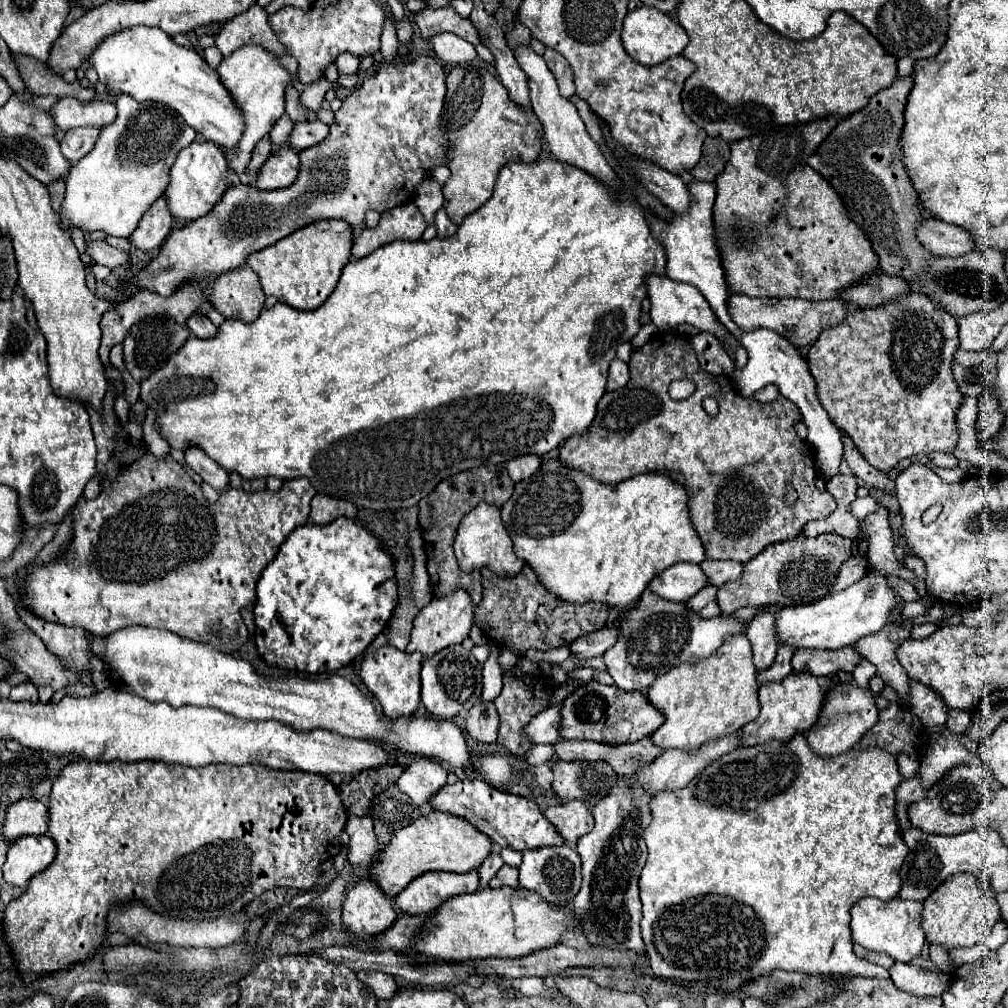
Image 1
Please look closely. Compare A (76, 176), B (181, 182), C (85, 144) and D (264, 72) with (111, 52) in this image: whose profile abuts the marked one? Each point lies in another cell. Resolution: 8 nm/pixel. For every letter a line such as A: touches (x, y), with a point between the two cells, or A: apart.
A: touches (162, 104)
B: touches (210, 140)
C: apart
D: touches (233, 105)

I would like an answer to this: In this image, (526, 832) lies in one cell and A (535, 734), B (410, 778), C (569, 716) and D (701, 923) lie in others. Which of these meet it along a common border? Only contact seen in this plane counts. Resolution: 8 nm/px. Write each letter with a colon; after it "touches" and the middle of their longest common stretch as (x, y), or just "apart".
A: apart
B: touches (433, 794)
C: apart
D: apart

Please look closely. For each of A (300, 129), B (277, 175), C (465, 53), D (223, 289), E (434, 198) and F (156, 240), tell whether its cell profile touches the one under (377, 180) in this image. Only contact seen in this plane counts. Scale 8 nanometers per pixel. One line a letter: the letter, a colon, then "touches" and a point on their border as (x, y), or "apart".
A: touches (317, 142)
B: touches (283, 186)
C: touches (439, 61)
D: touches (228, 271)
E: touches (416, 186)
F: touches (167, 236)

